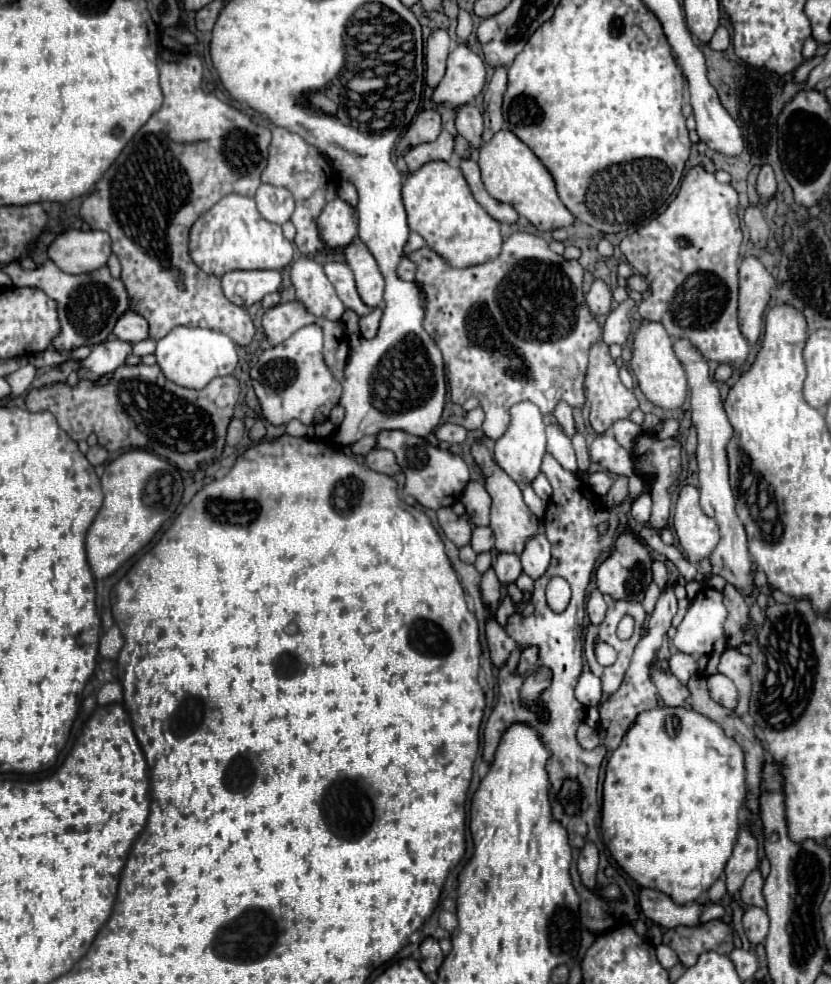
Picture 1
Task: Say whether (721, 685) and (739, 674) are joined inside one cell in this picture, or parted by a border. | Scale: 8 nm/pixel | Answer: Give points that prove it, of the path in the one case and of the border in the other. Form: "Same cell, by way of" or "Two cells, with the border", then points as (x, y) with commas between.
Two cells, with the border (717, 672), (726, 674), (729, 678), (732, 678), (734, 680), (734, 683), (737, 685), (737, 688), (739, 689), (739, 699), (734, 710)

